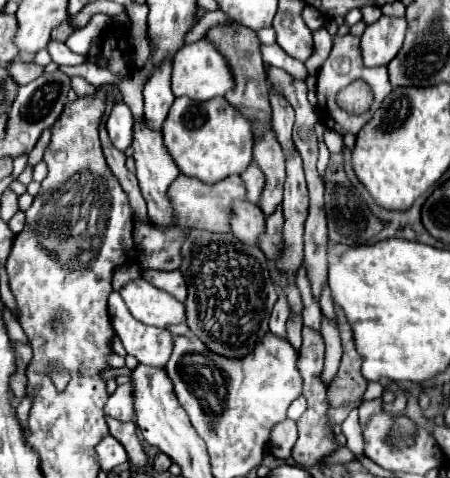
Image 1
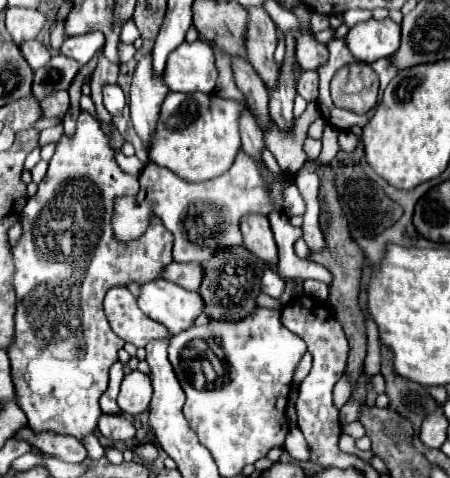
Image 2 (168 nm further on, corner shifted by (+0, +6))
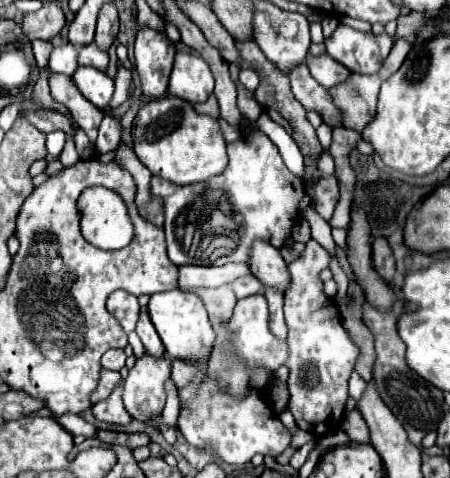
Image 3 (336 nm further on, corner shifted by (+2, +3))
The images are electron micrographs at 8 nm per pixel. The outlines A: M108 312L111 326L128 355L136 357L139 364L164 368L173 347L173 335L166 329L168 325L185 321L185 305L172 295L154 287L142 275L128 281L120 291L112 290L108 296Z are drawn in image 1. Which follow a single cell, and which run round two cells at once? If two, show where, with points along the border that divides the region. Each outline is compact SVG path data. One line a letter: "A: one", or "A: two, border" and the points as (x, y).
A: two, border (119, 292), (122, 302), (135, 318), (146, 324), (165, 328)

